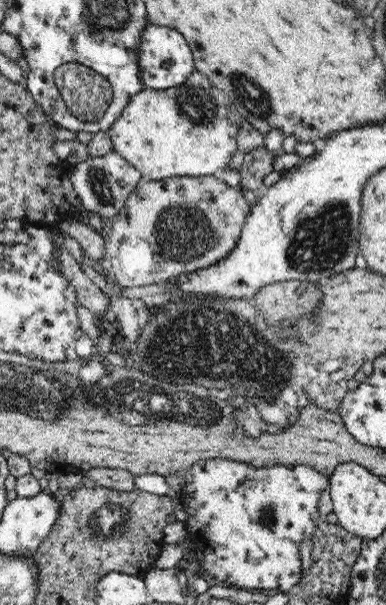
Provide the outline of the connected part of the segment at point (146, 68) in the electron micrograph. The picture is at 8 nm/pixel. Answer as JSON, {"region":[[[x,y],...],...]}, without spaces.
{"region":[[[148,22],[143,32],[139,33],[139,47],[137,47],[140,79],[144,88],[155,90],[170,89],[181,86],[194,71],[194,58],[191,48],[183,34],[176,29],[155,25]]]}

